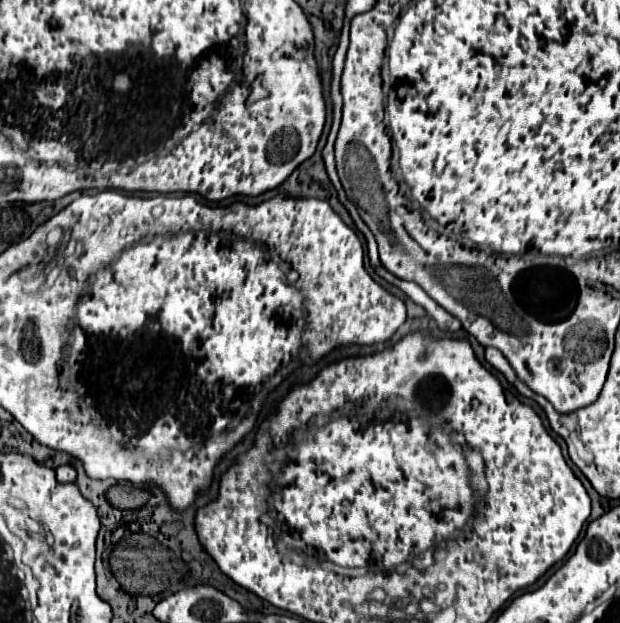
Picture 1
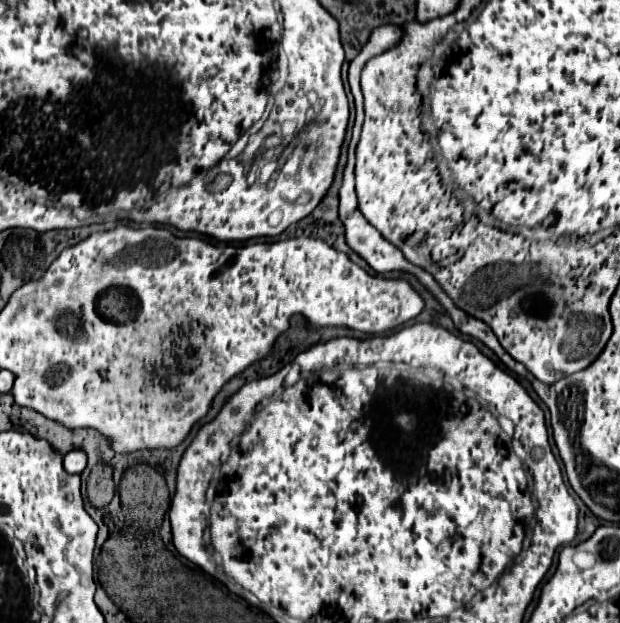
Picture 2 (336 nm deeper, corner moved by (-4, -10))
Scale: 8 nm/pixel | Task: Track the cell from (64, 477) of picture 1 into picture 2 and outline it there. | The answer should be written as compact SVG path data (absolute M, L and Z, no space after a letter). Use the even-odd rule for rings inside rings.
M72 449L64 455L64 469L68 473L82 473L86 467L86 453L82 449Z

